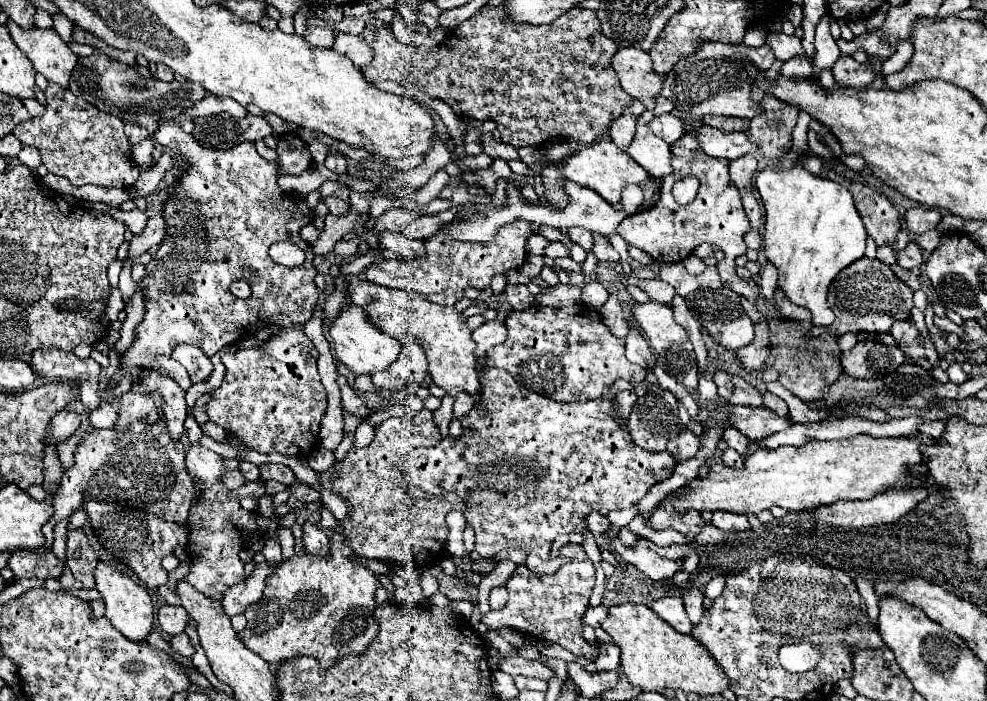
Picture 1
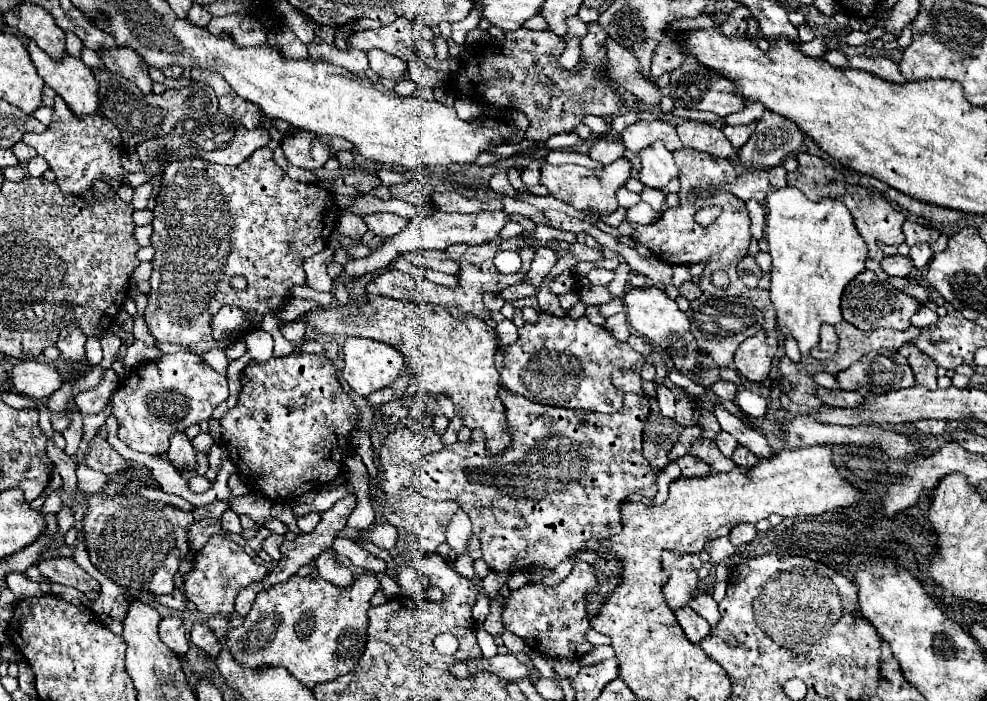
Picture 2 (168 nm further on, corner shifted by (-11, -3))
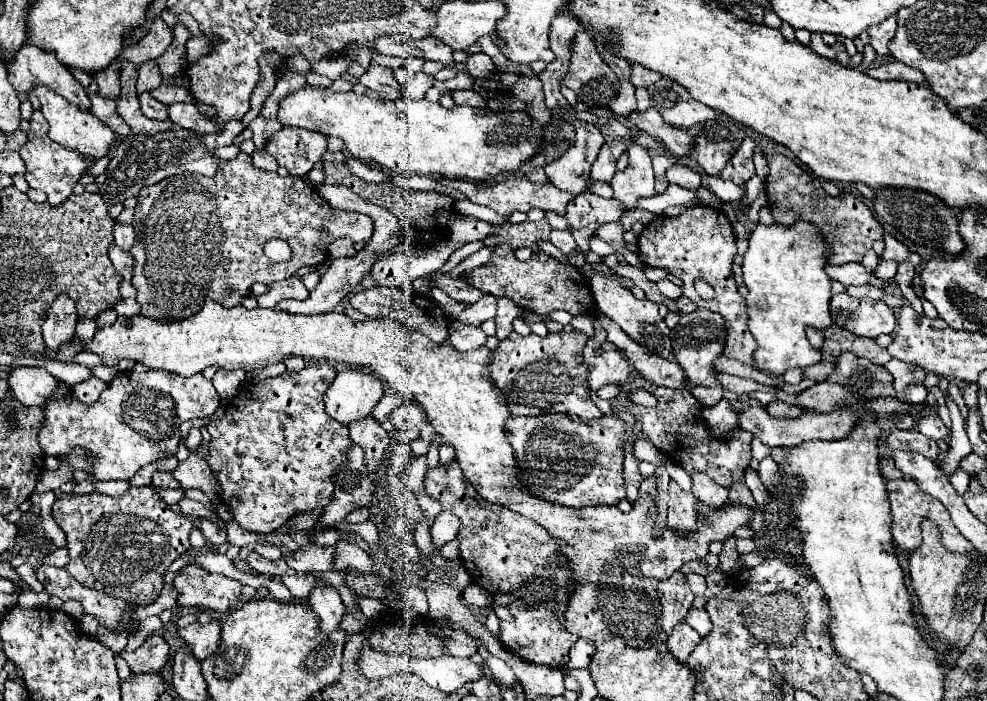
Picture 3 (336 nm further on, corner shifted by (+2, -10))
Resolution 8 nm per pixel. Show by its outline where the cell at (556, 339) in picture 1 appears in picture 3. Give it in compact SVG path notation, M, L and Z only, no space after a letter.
M515 331L491 353L487 369L495 385L503 391L511 415L543 415L543 413L565 413L581 419L601 419L603 413L591 399L589 393L589 371L583 361L583 347L587 335L581 331L557 331L539 337L535 333L521 337Z

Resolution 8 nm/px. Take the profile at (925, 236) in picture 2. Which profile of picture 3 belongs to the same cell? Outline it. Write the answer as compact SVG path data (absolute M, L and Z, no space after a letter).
M885 233L885 253L883 253L883 259L893 259L897 263L903 263L903 261L909 261L913 263L915 267L919 267L923 263L923 257L915 251L911 251L907 245L903 245L901 241L897 241L893 235Z

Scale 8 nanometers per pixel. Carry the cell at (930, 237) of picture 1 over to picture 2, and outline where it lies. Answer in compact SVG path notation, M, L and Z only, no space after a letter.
M916 244L916 246L912 246L912 248L910 248L908 258L912 260L914 268L922 270L922 268L930 262L930 258L932 258L932 250L930 250L930 246L928 246L928 244Z

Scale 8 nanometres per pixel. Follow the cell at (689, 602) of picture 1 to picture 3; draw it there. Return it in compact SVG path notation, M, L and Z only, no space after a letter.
M691 607L691 611L687 613L687 617L685 617L685 621L701 635L701 637L705 637L705 635L709 635L711 633L711 619L709 619L709 615L707 615L707 611L705 609L697 609L697 607Z

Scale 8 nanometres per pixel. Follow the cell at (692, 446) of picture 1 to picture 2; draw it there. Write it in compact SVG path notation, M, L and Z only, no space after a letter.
M684 454L676 460L676 464L680 466L682 470L682 476L688 476L688 478L698 478L698 476L708 476L712 470L706 462L690 456L690 454Z

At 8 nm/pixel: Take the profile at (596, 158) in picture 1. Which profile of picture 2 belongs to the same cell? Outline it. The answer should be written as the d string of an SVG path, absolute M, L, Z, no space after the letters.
M618 158L616 162L604 166L602 170L588 170L576 164L562 164L562 166L544 164L540 168L540 184L548 188L550 196L574 206L576 210L592 210L600 214L612 214L618 208L616 190L624 186L628 178L630 178L630 164L624 158Z

